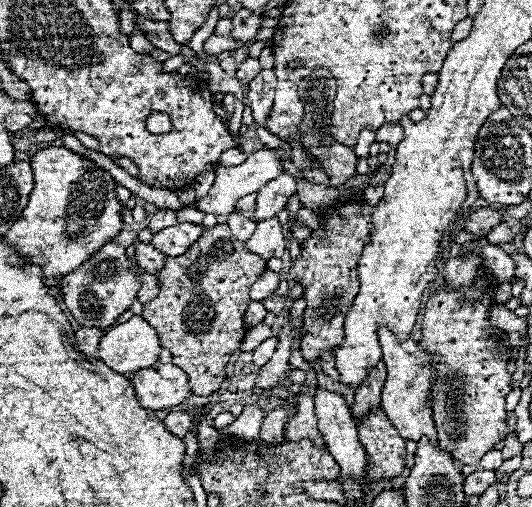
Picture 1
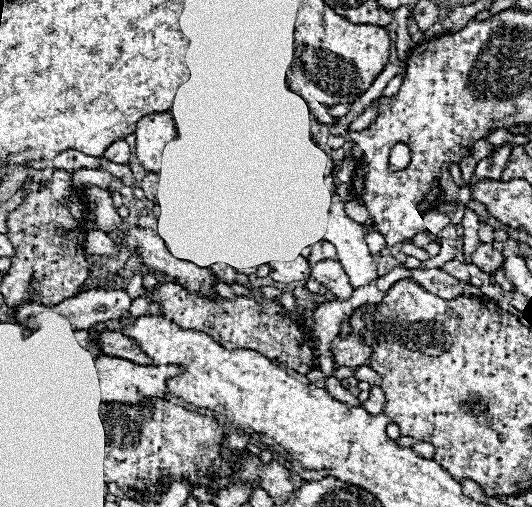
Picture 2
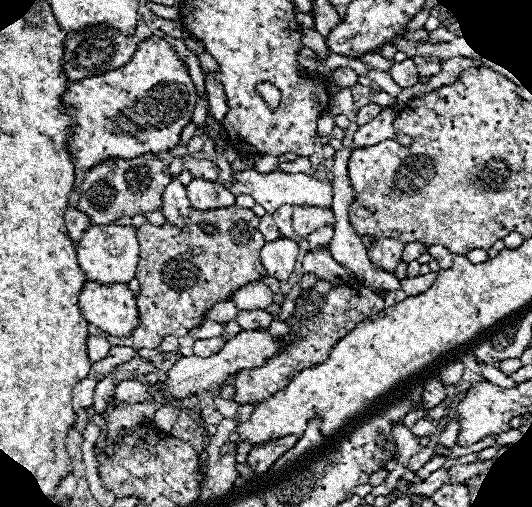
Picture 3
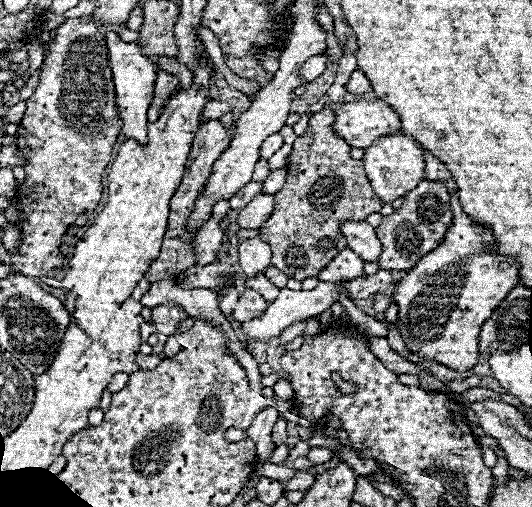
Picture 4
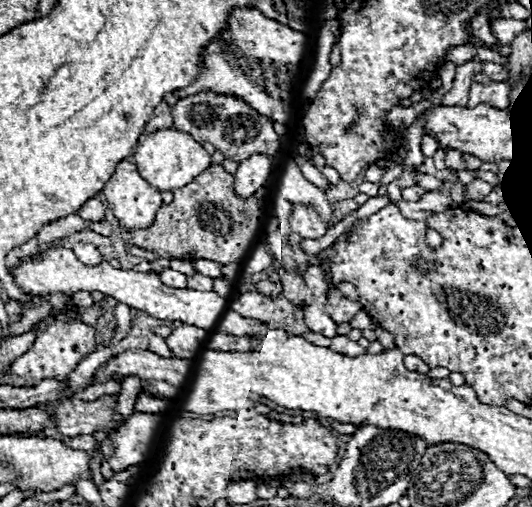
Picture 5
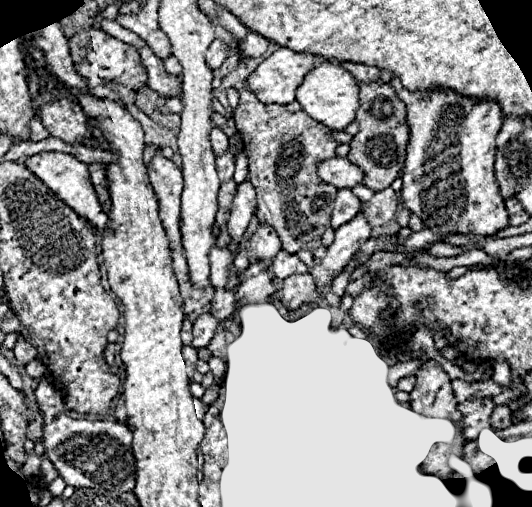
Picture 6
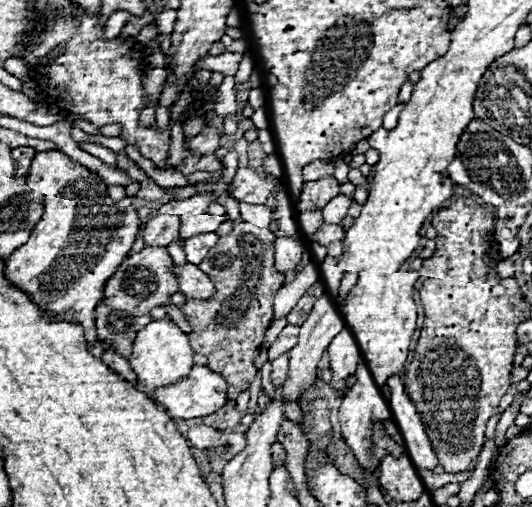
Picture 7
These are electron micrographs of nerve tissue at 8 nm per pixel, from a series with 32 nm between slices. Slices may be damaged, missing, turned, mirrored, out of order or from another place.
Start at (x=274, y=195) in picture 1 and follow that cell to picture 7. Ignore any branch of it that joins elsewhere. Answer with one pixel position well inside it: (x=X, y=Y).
(x=248, y=188)

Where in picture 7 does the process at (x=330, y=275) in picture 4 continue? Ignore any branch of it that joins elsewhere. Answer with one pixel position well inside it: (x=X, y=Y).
(x=195, y=248)

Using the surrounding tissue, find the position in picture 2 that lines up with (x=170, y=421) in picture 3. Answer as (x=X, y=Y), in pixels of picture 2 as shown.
(x=95, y=248)

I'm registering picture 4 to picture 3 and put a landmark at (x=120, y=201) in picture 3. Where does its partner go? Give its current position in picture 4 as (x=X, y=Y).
(x=412, y=215)

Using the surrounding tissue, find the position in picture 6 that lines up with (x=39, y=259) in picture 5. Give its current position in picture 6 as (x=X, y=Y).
(x=193, y=14)

